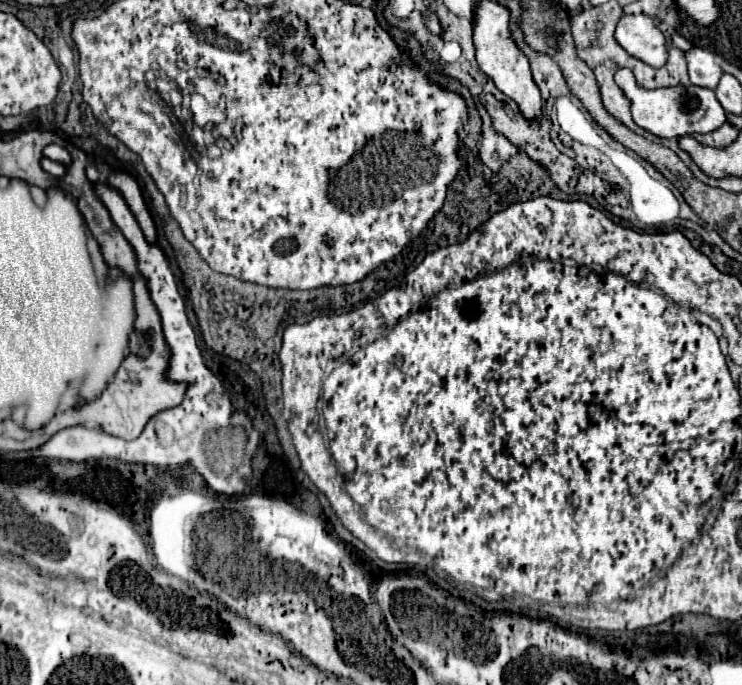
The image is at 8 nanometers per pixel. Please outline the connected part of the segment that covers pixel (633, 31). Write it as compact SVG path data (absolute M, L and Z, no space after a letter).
M624 14L614 32L616 42L634 58L660 68L664 66L668 52L666 52L666 40L660 28L652 22L652 18L644 14Z

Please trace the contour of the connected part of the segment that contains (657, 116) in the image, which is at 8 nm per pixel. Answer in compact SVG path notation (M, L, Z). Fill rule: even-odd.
M620 68L616 72L616 84L628 94L632 100L632 116L634 122L660 136L660 138L680 138L688 134L706 134L716 128L720 128L726 122L726 112L720 106L720 102L714 96L714 90L704 90L700 86L674 86L674 88L664 88L664 90L644 90L636 86L634 74L628 68Z

